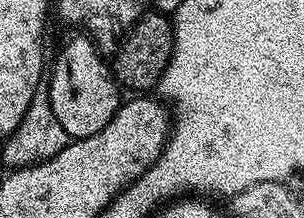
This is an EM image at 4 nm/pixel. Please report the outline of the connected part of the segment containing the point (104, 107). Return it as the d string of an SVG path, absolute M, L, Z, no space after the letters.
M70 39L58 55L54 72L48 75L52 109L71 140L86 137L86 127L104 129L119 109L120 84L114 78L111 64L98 56L98 51L86 39Z

